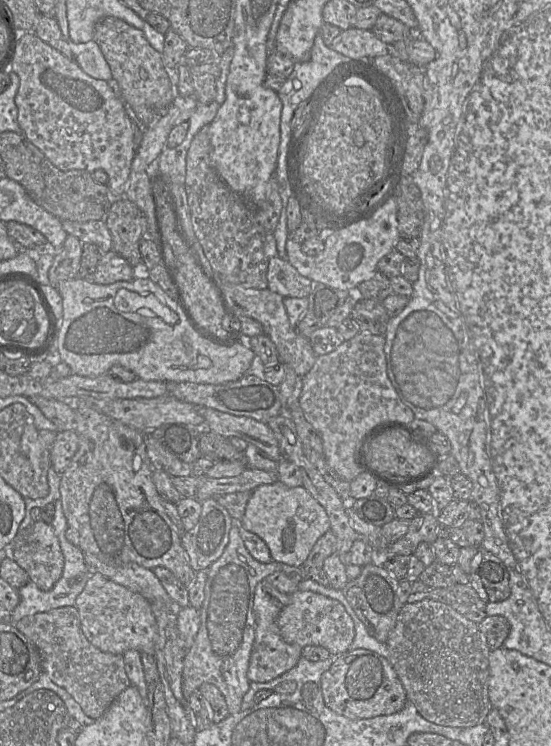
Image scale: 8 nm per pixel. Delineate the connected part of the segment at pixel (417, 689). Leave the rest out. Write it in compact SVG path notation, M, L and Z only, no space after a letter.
M429 598L403 604L387 642L390 663L395 669L406 694L426 720L437 725L468 728L486 723L491 709L489 699L489 653L478 624L465 618L449 604Z

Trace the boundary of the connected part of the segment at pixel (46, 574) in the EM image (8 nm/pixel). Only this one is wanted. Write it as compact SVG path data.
M32 522L19 546L11 551L5 549L7 557L13 559L43 591L51 590L62 576L64 556L51 524Z

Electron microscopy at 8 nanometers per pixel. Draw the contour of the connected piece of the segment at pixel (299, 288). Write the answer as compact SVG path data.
M279 256L269 259L268 289L284 298L308 297L317 282L302 276L289 262Z

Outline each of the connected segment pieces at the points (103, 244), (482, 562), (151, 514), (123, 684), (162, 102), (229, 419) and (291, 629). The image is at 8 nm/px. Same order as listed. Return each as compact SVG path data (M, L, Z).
M61 220L67 234L78 238L82 243L97 245L103 253L112 250L112 236L104 220L75 222Z
M482 547L471 561L469 584L484 602L500 602L509 598L509 573L503 562Z
M73 404L73 408L78 412L78 426L75 432L78 435L79 446L73 456L67 469L61 474L60 494L62 501L62 509L67 519L67 540L78 547L82 552L95 555L102 562L112 566L125 566L129 563L137 563L142 567L153 570L156 567L164 567L169 569L188 589L196 578L196 572L192 569L186 551L181 543L181 536L178 534L175 525L169 518L165 508L162 505L162 497L159 495L153 482L153 466L146 452L145 437L147 433L143 433L131 428L118 420L106 416L87 406L78 406Z
M64 606L25 616L14 626L36 647L42 671L64 688L88 717L99 719L114 699L131 685L123 655L102 652L87 640L76 607Z
M101 17L94 26L93 39L110 66L124 100L145 127L154 125L167 112L177 93L165 71L162 53L155 50L145 34L116 17Z
M198 407L203 416L206 430L226 438L242 438L264 452L271 460L282 460L279 443L267 423L245 416L235 416L208 407Z
M300 591L290 595L290 602L279 614L278 625L283 639L301 648L321 646L326 648L332 657L349 651L355 637L354 622L337 600L311 591Z

